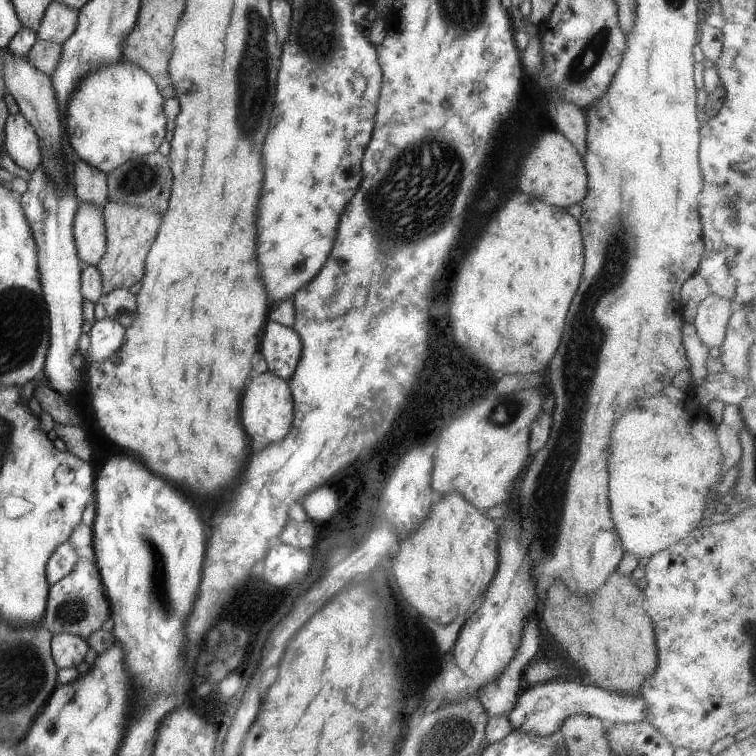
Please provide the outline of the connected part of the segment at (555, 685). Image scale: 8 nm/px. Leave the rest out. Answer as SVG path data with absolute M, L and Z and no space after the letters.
M565 679L549 680L530 686L518 694L513 710L506 716L513 730L519 730L529 736L547 736L558 731L567 716L587 714L609 723L635 723L644 721L645 700L638 696L619 694L584 684L567 682Z

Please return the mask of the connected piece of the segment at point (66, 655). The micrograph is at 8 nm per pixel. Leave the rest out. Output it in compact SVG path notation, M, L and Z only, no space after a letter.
M58 633L50 639L50 654L57 670L76 668L84 660L87 651L85 639L68 633Z

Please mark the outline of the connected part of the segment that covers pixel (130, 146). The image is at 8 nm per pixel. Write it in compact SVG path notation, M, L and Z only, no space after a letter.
M129 62L89 70L65 108L66 139L78 160L105 175L115 166L155 153L165 136L163 98L151 76Z

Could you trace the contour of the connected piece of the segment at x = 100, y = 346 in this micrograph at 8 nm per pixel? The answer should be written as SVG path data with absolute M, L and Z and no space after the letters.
M108 317L95 321L88 333L88 360L101 362L109 358L121 347L125 330L126 328L121 324L117 324Z

